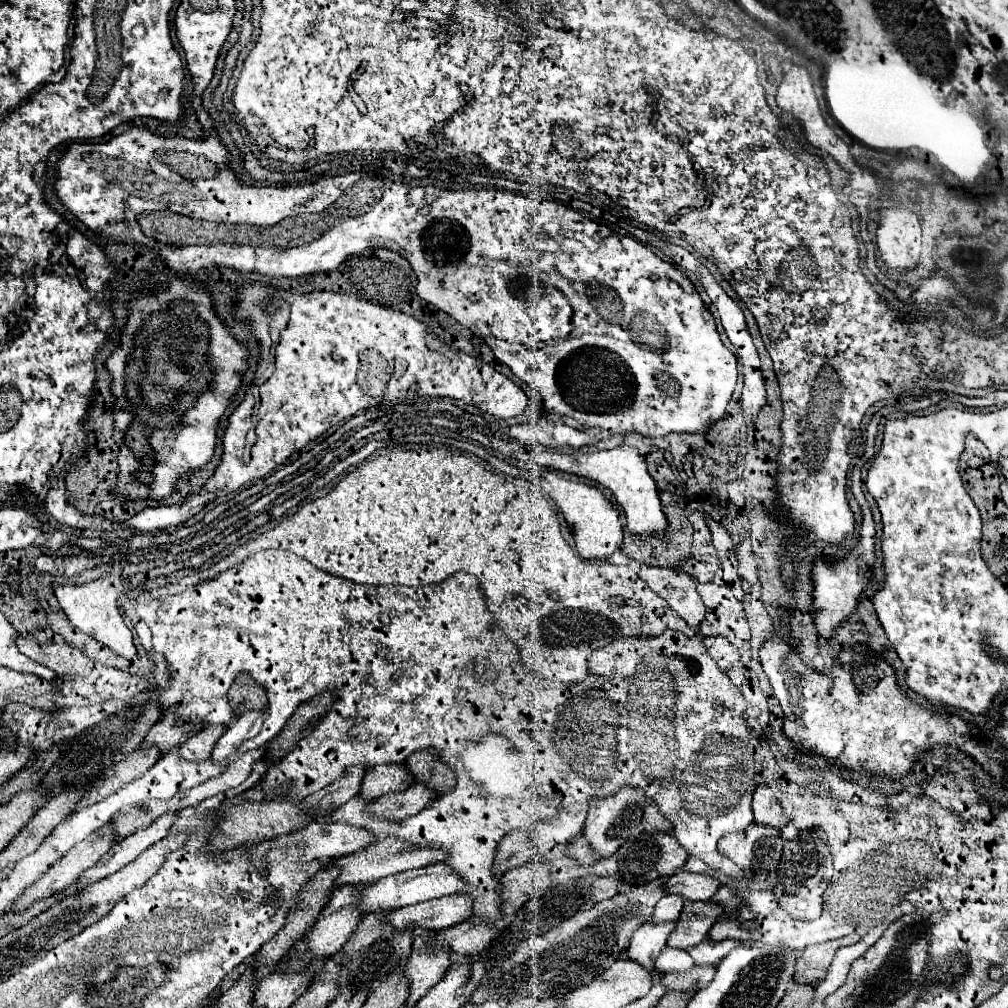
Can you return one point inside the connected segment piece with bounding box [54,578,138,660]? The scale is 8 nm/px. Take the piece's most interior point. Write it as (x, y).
(89, 602)

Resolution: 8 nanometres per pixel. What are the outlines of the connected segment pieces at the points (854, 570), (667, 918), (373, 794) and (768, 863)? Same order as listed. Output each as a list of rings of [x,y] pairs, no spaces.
[[[857,464],[852,472],[852,492],[858,500],[858,504],[862,506],[862,514],[864,514],[864,522],[862,522],[862,540],[858,542],[858,546],[854,548],[854,552],[850,552],[846,558],[842,558],[836,566],[828,568],[822,560],[816,562],[816,568],[814,568],[814,608],[816,608],[816,628],[820,632],[822,638],[826,638],[828,642],[832,640],[834,636],[834,628],[840,628],[842,624],[846,624],[850,620],[850,616],[854,612],[858,612],[858,602],[866,590],[866,586],[870,584],[868,578],[862,578],[860,572],[858,572],[858,560],[864,558],[864,560],[876,560],[876,552],[874,552],[874,542],[876,542],[876,522],[872,518],[872,510],[870,510],[870,504],[862,492],[862,480],[860,480],[860,466]]]
[[[664,896],[650,918],[650,922],[674,922],[680,916],[684,900],[680,896]]]
[[[402,764],[376,766],[376,768],[368,770],[358,796],[364,798],[366,802],[372,802],[390,792],[402,792],[402,790],[410,788],[414,784],[414,778],[410,772],[404,772],[404,770],[406,768]]]
[[[750,824],[742,834],[728,834],[718,842],[718,852],[730,858],[750,882],[764,882],[778,866],[784,840],[768,826]]]

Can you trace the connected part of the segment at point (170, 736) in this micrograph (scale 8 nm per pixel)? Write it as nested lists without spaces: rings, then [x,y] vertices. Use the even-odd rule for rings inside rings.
[[[166,714],[160,722],[156,722],[150,732],[146,734],[146,738],[142,740],[140,748],[152,748],[156,746],[160,750],[160,754],[168,754],[172,748],[182,746],[190,736],[194,736],[196,732],[200,732],[200,726],[196,724],[178,724],[174,726],[174,714]]]

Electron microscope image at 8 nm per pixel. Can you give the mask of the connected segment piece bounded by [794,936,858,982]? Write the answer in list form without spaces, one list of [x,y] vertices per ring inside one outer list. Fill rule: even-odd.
[[[846,936],[838,940],[830,940],[824,944],[808,946],[800,958],[796,960],[796,970],[794,970],[794,982],[820,982],[826,978],[828,966],[840,946],[848,946],[858,942],[858,936]]]

